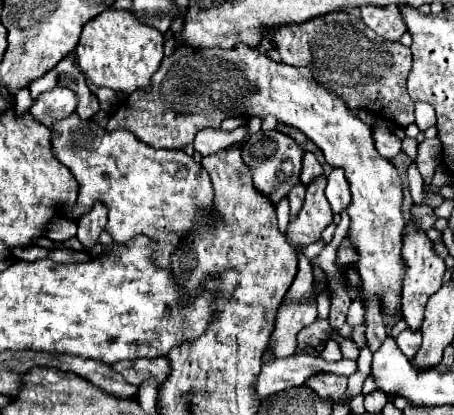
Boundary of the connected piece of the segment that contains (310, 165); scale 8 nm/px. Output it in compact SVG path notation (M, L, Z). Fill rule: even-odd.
M306 152L304 154L304 166L302 166L302 174L300 174L300 182L304 186L308 186L312 180L320 178L322 176L322 166L320 162L316 160L316 156L312 152Z

